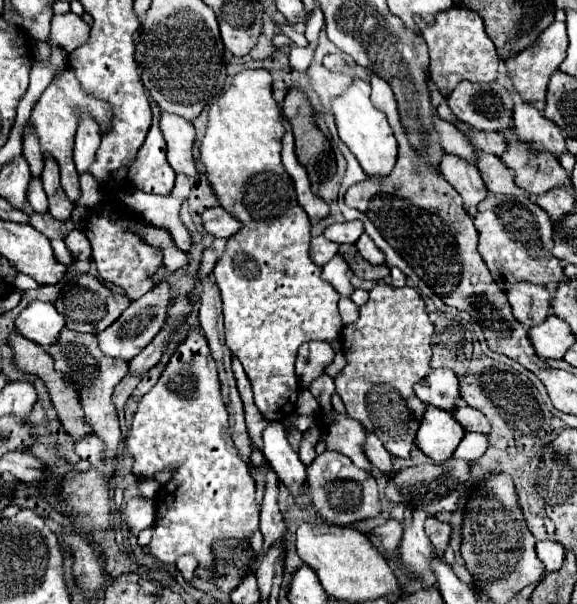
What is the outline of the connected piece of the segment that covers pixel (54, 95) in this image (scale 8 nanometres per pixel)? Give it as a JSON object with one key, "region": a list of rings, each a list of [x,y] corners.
{"region":[[[66,70],[60,78],[52,80],[52,84],[44,90],[44,94],[40,96],[40,100],[34,104],[34,110],[30,114],[30,122],[32,128],[38,132],[40,136],[40,148],[42,154],[50,154],[58,164],[60,164],[60,176],[62,176],[62,188],[66,192],[66,196],[70,196],[72,202],[76,202],[76,198],[80,196],[80,184],[78,184],[78,172],[72,160],[74,154],[74,136],[76,136],[76,128],[78,128],[78,114],[76,108],[86,108],[100,124],[100,130],[106,132],[108,122],[112,118],[112,108],[102,102],[102,100],[92,100],[92,96],[88,96],[86,92],[82,92],[80,82],[76,80],[72,70]]]}

